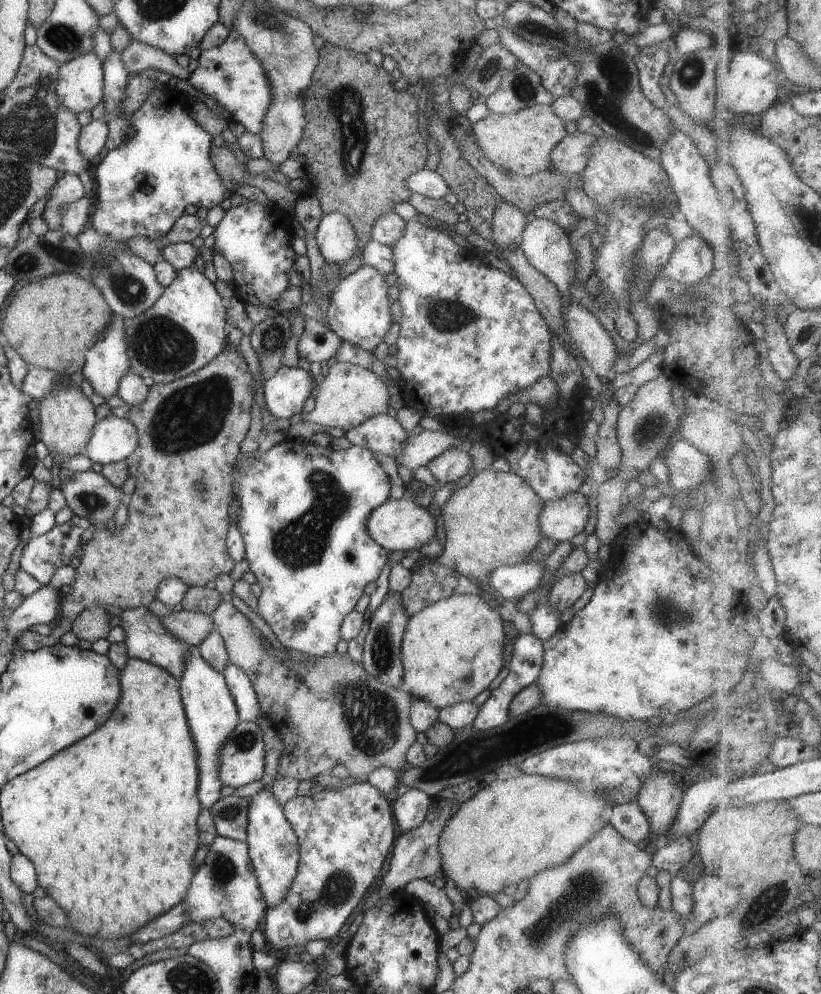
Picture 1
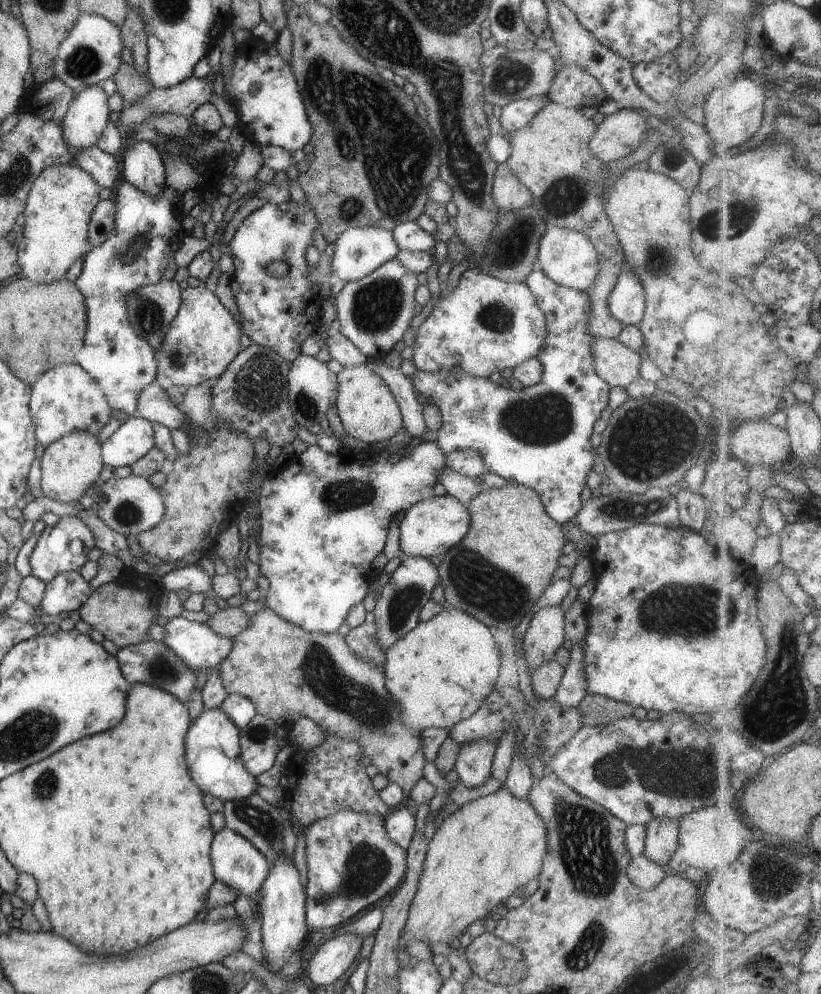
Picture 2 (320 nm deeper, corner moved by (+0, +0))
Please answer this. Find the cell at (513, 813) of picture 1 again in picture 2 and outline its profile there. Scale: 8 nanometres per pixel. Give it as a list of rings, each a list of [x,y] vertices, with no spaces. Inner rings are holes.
[[[504,787],[489,795],[459,804],[459,808],[445,819],[428,840],[423,868],[417,882],[417,890],[401,928],[399,943],[404,947],[408,940],[419,940],[430,948],[435,942],[454,944],[475,919],[485,919],[492,908],[513,895],[531,880],[538,878],[545,852],[545,824],[531,807],[528,799],[519,800]]]

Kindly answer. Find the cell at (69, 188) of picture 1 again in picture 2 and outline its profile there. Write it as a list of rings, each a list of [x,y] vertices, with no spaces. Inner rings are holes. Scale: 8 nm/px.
[[[75,164],[47,166],[33,180],[23,210],[23,239],[15,244],[17,264],[26,280],[36,283],[62,279],[67,268],[89,249],[87,226],[100,187]]]

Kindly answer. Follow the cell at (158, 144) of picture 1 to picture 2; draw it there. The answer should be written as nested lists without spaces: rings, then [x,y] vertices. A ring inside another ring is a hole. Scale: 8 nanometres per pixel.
[[[121,178],[115,186],[113,230],[101,244],[87,250],[80,274],[74,281],[77,290],[83,294],[87,312],[83,345],[75,354],[75,363],[95,380],[109,407],[120,410],[125,416],[136,415],[137,396],[147,384],[155,381],[156,374],[154,349],[137,336],[127,322],[125,296],[139,286],[172,279],[178,270],[173,254],[186,234],[180,226],[177,193],[163,184],[161,194],[153,200]],[[139,234],[147,236],[147,248],[143,250],[137,268],[122,270],[121,256]]]

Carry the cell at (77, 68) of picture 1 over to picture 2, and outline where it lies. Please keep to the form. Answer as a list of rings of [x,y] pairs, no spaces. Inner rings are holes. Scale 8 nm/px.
[[[101,83],[81,87],[73,95],[60,122],[64,144],[83,150],[94,146],[108,122],[107,96]]]

